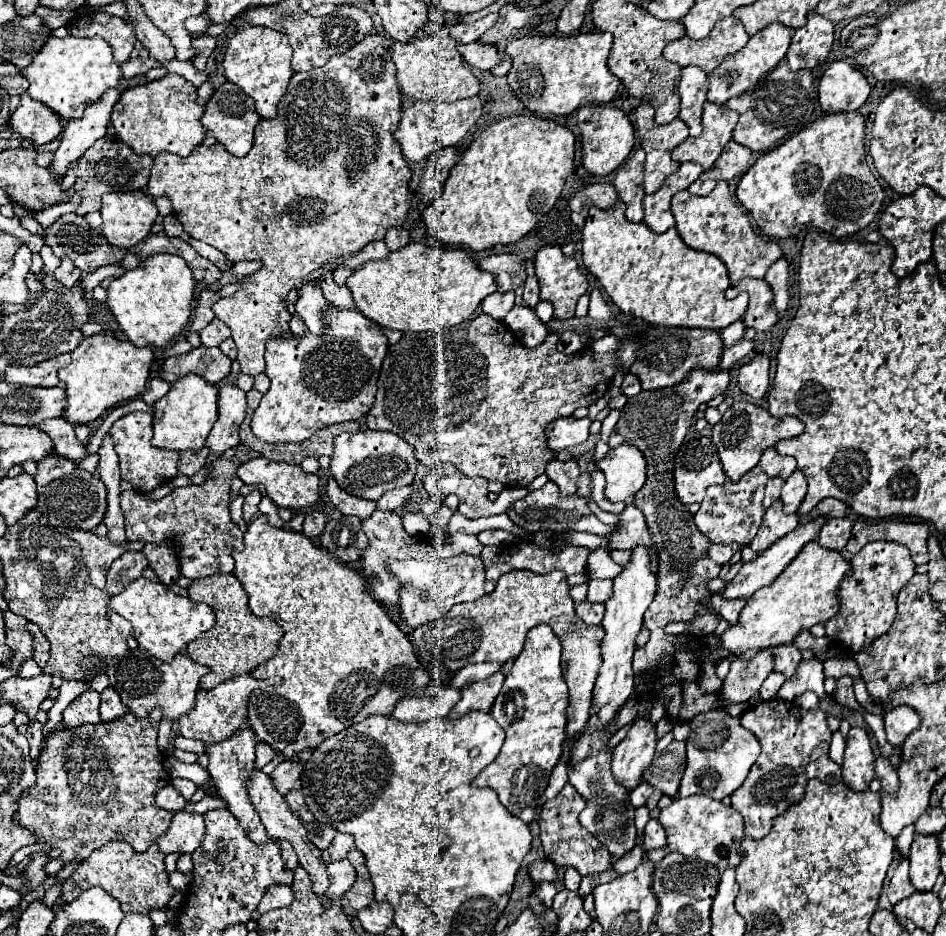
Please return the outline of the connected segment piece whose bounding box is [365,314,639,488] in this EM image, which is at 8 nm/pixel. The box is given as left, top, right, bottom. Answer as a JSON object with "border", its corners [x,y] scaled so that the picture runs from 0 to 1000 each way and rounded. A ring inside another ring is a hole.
{"border":[[[506,335],[489,350],[462,357],[426,357],[426,361],[409,374],[396,432],[388,440],[386,453],[392,459],[415,462],[432,472],[439,479],[439,489],[453,502],[462,496],[477,494],[496,511],[511,509],[536,521],[557,519],[576,504],[576,494],[587,487],[578,476],[576,457],[589,447],[601,447],[610,436],[633,427],[648,408],[652,385],[656,382],[659,397],[663,397],[675,372],[669,361],[656,363],[656,372],[642,378],[618,372],[606,380],[597,380],[589,376],[587,370],[589,357],[580,357],[570,372],[557,372],[544,355],[515,335]]]}

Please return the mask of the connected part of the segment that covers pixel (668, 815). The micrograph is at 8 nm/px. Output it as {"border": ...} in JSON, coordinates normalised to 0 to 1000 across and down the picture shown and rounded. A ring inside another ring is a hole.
{"border":[[[728,850],[728,853],[714,853],[709,861],[699,865],[697,872],[699,882],[705,889],[705,904],[707,908],[716,908],[730,919],[743,919],[756,923],[760,929],[771,925],[781,925],[781,902],[785,897],[785,874],[783,870],[747,850]]]}

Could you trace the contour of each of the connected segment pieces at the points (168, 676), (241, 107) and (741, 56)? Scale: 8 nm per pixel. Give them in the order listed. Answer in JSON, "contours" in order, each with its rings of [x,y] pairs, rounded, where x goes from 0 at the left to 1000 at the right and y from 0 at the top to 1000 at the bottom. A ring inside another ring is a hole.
{"contours":[[[[151,692],[136,694],[132,701],[117,705],[113,709],[113,722],[115,722],[117,733],[126,739],[130,752],[143,765],[155,765],[164,754],[170,754],[172,767],[181,767],[181,769],[191,767],[206,754],[210,724],[219,716],[221,716],[219,712],[204,707],[200,701],[191,697],[181,707],[170,707]]],[[[238,88],[221,105],[221,109],[217,113],[217,122],[212,126],[212,132],[221,143],[225,143],[229,147],[229,152],[238,154],[240,162],[244,162],[246,167],[261,167],[261,162],[267,156],[267,139],[270,139],[274,128],[276,126],[270,120],[267,107],[253,92],[248,92],[244,88]]],[[[815,26],[809,32],[794,38],[790,49],[783,51],[781,56],[777,56],[771,62],[768,75],[756,75],[756,77],[749,79],[747,107],[756,109],[756,111],[766,111],[771,105],[775,105],[779,100],[785,100],[794,90],[798,90],[802,83],[807,83],[809,79],[819,75],[819,71],[830,62],[834,45],[836,45],[836,32],[832,28],[828,28],[828,26]]]]}

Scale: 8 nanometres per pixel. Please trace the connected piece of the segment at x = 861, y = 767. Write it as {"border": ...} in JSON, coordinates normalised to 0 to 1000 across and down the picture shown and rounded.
{"border":[[[900,778],[893,799],[893,814],[891,814],[891,835],[904,846],[916,844],[923,827],[923,803],[919,795],[919,786],[912,778]]]}

